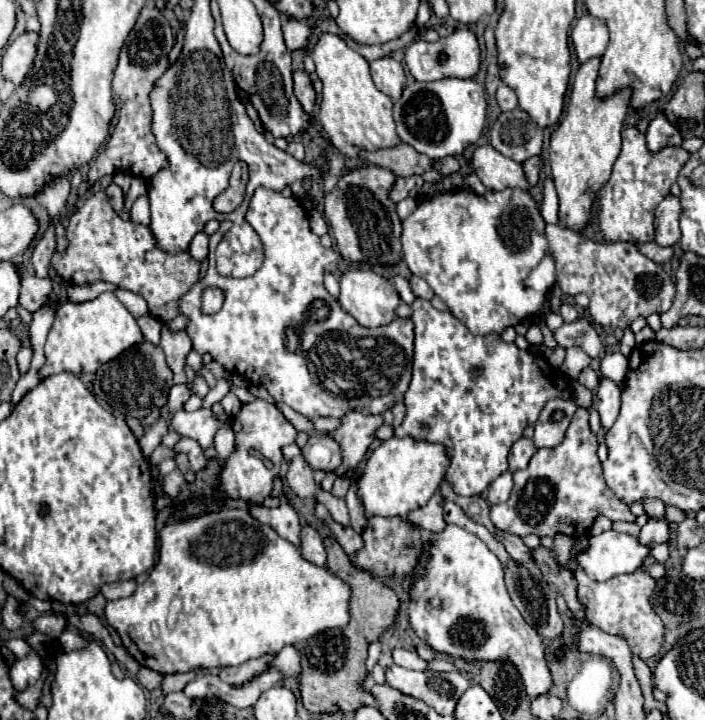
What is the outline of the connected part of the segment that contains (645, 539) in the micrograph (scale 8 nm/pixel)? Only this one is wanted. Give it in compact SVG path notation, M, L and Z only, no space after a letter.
M647 520L647 524L641 528L639 534L639 542L643 546L655 546L655 544L663 544L669 540L669 526L665 520Z

